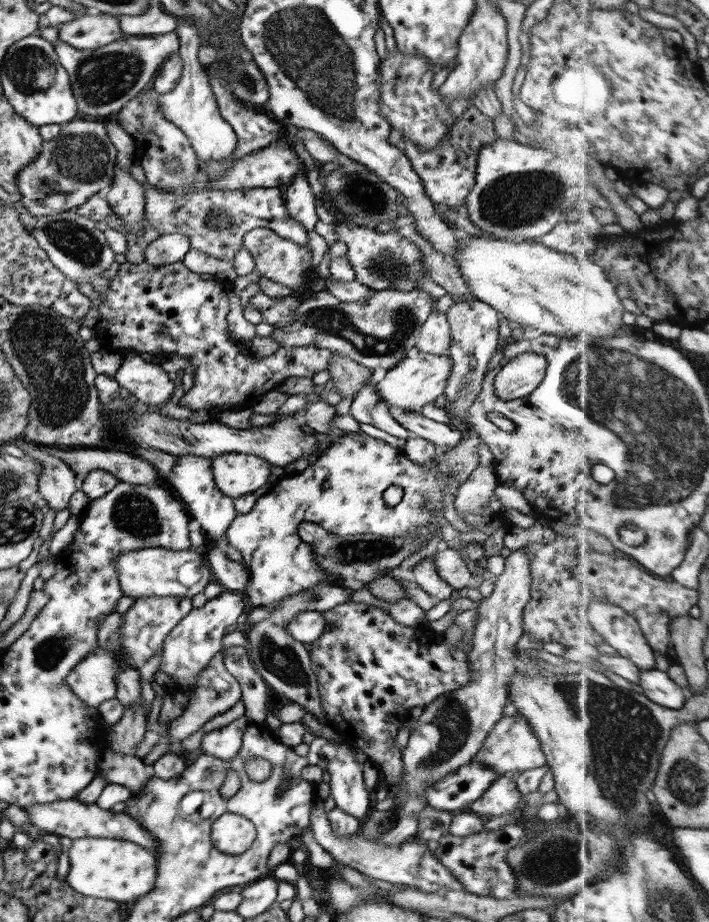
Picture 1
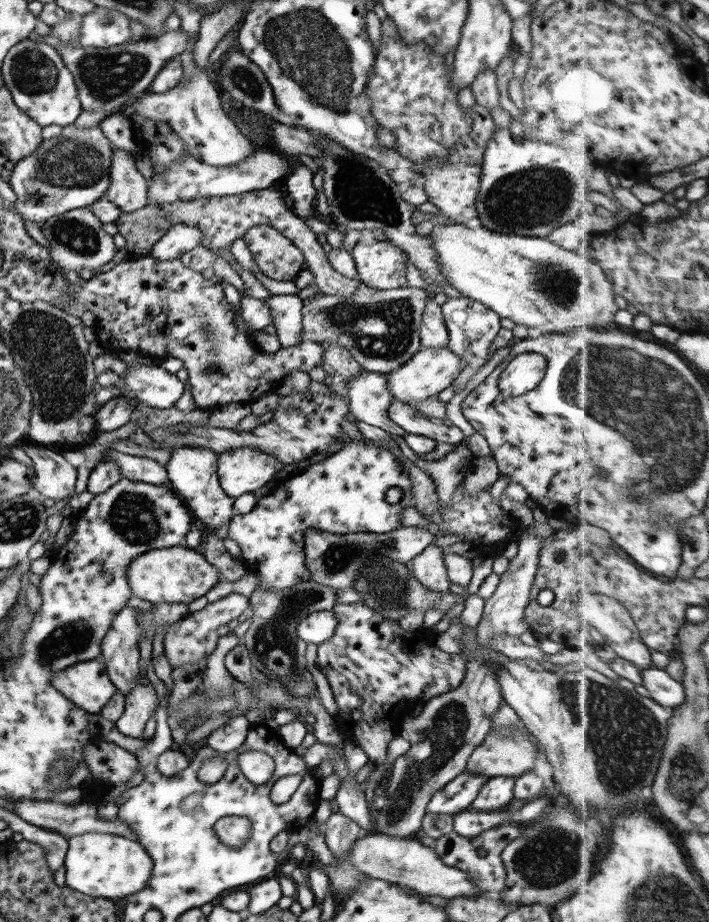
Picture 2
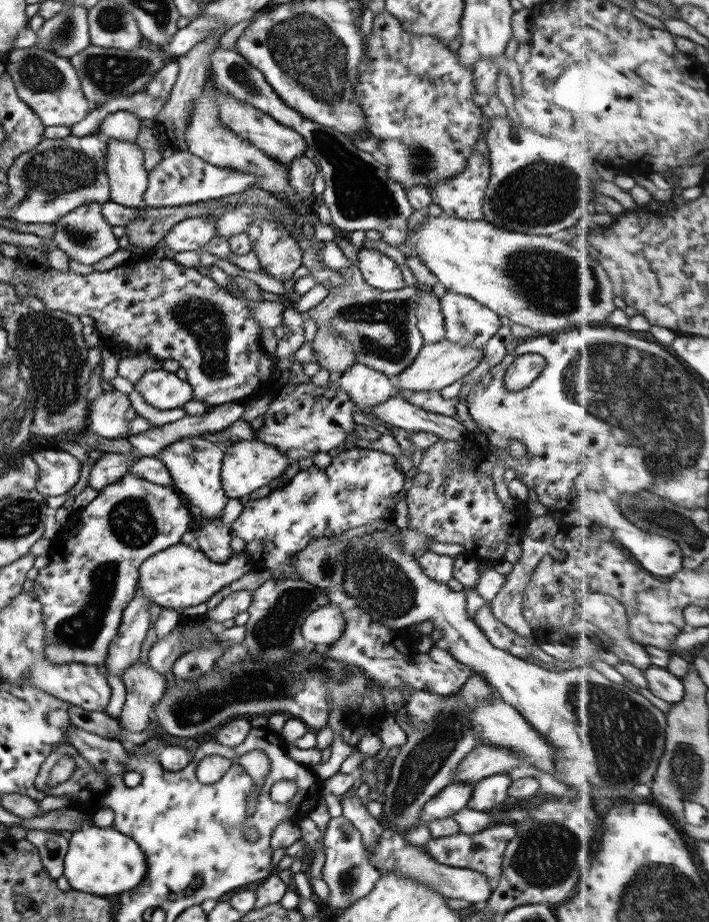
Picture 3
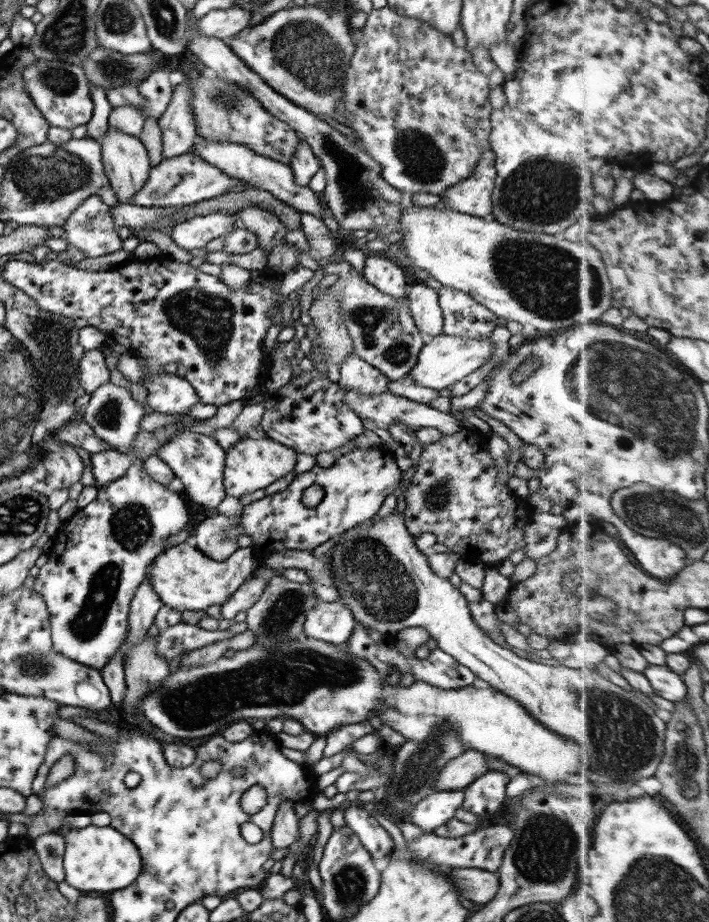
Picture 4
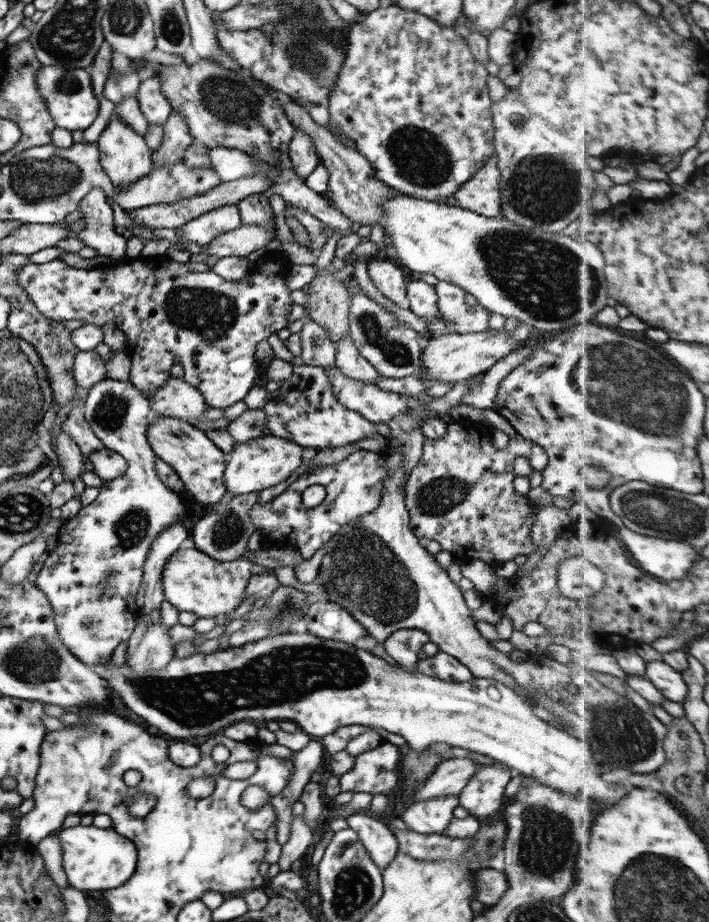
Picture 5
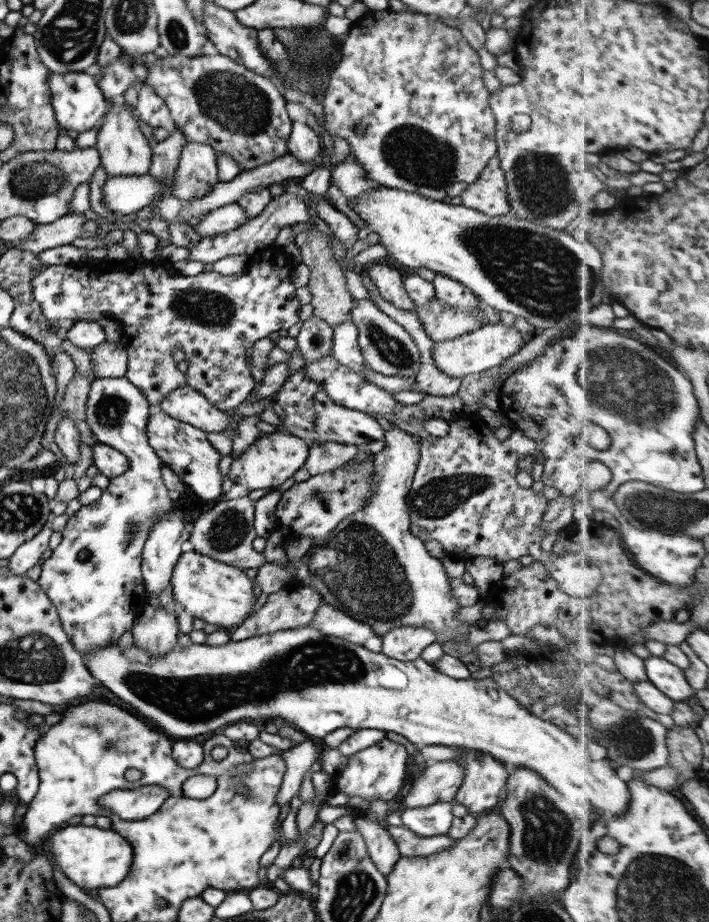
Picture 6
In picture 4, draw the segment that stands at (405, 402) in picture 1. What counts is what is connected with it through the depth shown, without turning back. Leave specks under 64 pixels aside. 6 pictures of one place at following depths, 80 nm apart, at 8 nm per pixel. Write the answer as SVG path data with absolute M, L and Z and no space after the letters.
M444 333L435 336L429 342L423 343L417 355L416 363L406 376L415 384L436 391L447 386L451 387L454 382L465 380L470 372L477 370L488 361L493 350L490 338L490 335L479 338L465 338L448 336Z

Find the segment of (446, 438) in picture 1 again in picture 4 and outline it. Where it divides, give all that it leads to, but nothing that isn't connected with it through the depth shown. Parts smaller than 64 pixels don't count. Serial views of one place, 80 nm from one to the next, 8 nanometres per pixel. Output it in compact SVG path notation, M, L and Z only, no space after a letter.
M342 388L344 390L343 400L348 404L348 407L355 412L361 419L372 421L376 426L387 429L389 425L400 422L407 424L412 428L436 428L442 435L455 434L461 427L460 421L451 415L433 409L429 405L413 402L400 396L388 393L387 391L381 394L366 396L359 394L354 390Z

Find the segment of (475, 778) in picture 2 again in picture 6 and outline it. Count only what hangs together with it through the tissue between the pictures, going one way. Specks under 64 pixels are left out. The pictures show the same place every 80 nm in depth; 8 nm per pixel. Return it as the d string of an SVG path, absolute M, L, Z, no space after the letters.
M439 802L425 808L402 811L400 819L403 827L420 837L445 835L453 818L451 802Z

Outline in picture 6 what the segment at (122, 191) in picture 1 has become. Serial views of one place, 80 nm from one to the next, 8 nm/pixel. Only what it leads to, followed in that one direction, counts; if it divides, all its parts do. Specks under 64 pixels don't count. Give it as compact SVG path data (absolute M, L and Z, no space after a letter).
M111 103L104 121L99 127L94 147L100 156L100 166L108 177L141 176L148 172L151 156L151 143L147 140L137 124L137 112L126 104L119 106Z

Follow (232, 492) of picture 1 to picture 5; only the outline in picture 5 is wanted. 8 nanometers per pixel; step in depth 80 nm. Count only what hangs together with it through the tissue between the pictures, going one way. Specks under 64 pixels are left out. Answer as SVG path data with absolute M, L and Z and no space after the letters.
M263 435L244 443L234 443L231 452L228 453L227 464L224 464L222 474L226 491L240 495L275 486L300 466L302 449L290 440L273 435Z

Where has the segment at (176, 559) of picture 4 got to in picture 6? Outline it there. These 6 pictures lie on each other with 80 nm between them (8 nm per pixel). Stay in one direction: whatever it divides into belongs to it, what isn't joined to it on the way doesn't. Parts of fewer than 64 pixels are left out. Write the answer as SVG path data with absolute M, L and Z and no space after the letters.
M192 550L179 555L171 572L168 585L171 586L172 599L179 609L186 611L192 618L199 618L206 624L229 632L252 613L251 606L256 599L244 568L216 561Z

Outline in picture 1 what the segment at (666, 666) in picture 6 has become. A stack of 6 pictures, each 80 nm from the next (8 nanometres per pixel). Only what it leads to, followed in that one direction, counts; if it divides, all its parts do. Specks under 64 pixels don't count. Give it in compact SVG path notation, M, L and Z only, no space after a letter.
M641 670L640 674L640 686L643 689L644 696L647 696L651 701L674 710L680 710L686 706L686 701L689 698L687 690L675 683L667 671Z

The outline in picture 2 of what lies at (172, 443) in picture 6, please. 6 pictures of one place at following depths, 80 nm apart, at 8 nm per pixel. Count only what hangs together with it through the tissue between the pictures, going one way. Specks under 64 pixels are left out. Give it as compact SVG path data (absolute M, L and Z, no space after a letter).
M188 446L171 448L169 461L167 461L167 465L165 465L164 468L166 471L166 485L183 500L183 503L190 510L191 515L205 524L207 529L218 529L222 524L227 523L235 513L232 509L234 498L227 496L219 486L217 476L217 454L212 450L200 448L200 446L194 446L193 448L189 448Z

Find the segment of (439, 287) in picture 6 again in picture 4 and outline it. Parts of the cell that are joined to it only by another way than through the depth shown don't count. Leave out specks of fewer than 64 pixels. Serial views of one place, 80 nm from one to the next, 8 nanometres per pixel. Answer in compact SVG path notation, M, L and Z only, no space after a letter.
M449 286L438 292L442 333L465 338L487 337L496 328L495 316L468 294Z

